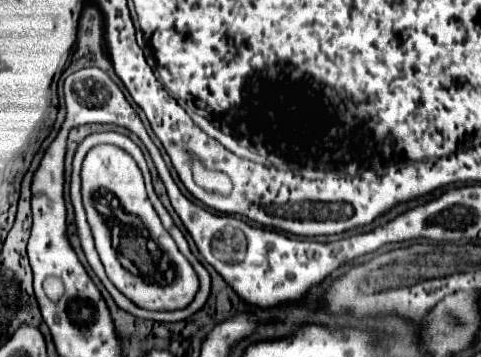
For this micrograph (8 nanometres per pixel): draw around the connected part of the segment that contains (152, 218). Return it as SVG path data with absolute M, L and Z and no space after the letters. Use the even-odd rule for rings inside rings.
M97 145L83 161L81 179L87 221L111 283L125 297L135 301L135 305L151 311L187 307L191 297L199 291L197 273L183 253L177 251L173 237L161 225L133 157L115 145Z

